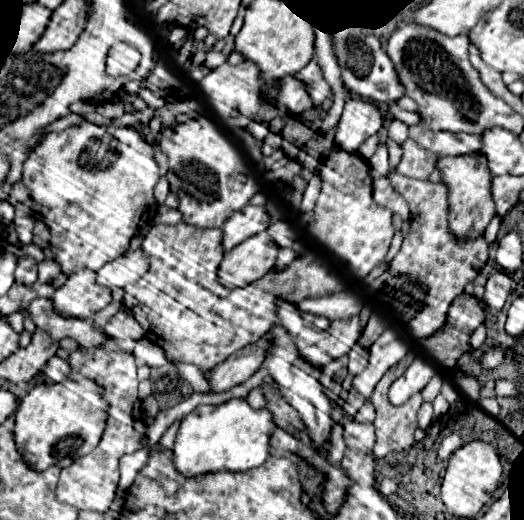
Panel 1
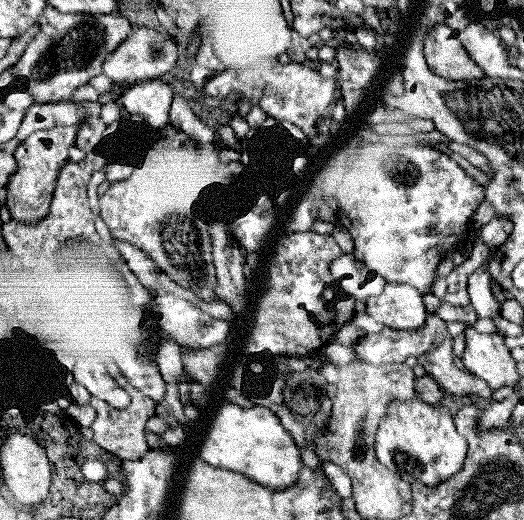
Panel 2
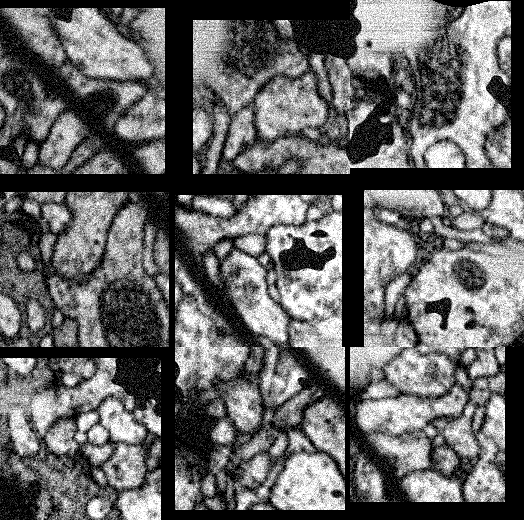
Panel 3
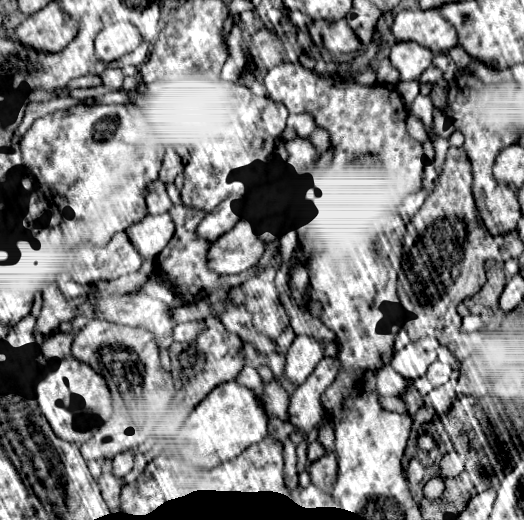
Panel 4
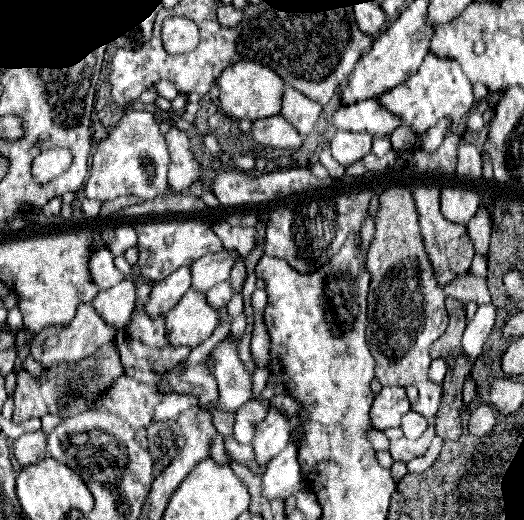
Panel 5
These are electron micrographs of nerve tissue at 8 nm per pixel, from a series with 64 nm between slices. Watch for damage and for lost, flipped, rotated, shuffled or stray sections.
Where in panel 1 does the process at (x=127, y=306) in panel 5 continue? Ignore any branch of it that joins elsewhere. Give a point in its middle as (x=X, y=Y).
(x=127, y=269)

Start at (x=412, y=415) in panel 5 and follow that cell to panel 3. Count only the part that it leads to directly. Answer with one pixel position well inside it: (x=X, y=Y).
(x=96, y=436)

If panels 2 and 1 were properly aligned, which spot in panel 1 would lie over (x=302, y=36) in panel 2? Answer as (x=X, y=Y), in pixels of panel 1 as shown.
(x=224, y=38)

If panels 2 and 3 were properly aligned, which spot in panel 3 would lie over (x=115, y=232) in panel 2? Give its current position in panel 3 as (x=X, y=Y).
(x=160, y=274)

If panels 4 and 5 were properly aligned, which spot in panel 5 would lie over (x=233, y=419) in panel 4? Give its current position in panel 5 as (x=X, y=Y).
(x=217, y=495)

